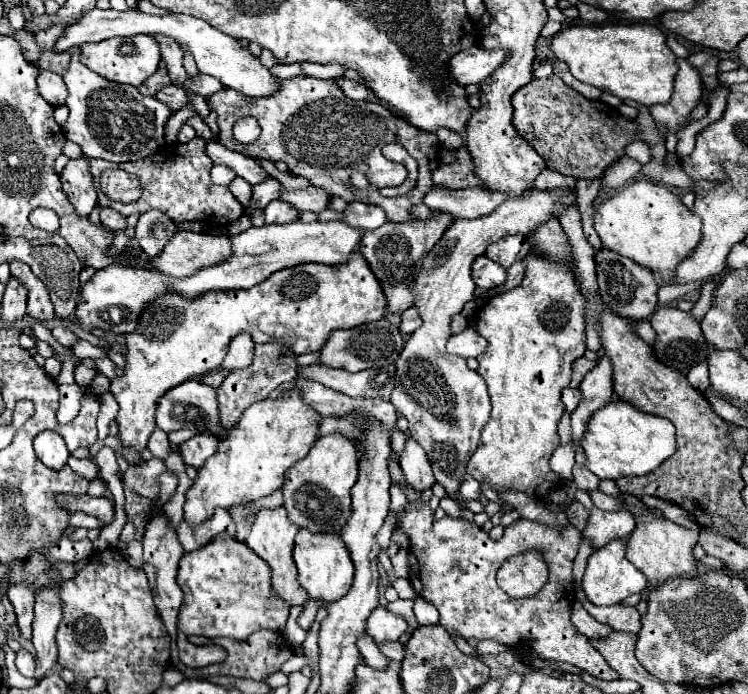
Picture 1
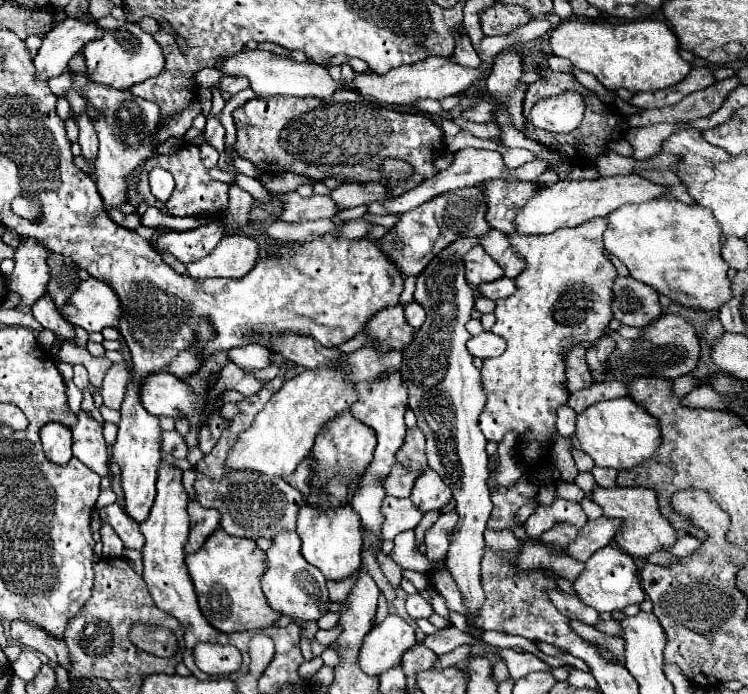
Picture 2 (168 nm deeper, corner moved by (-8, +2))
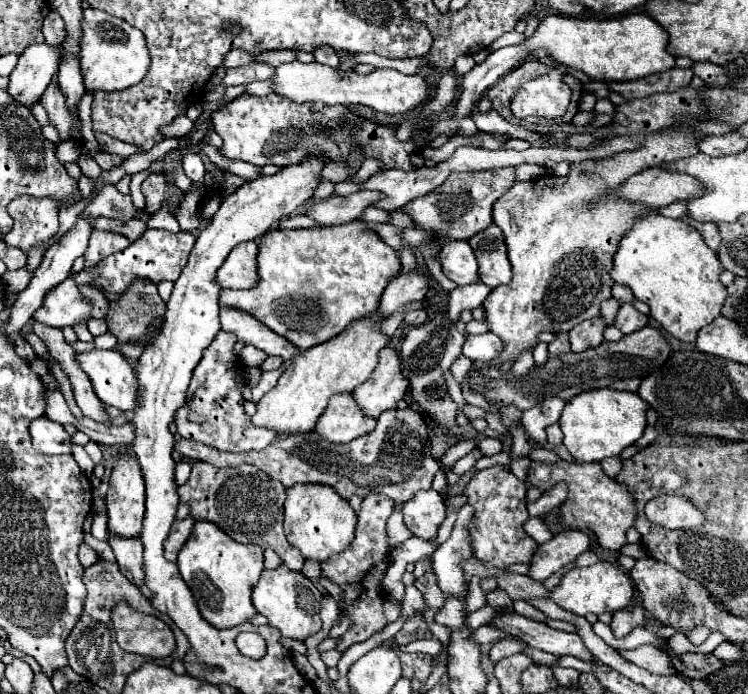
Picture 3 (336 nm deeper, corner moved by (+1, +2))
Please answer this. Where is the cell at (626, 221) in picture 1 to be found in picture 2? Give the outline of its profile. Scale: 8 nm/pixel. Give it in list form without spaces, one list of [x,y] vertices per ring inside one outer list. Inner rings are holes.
[[[655,198],[641,204],[623,204],[607,216],[609,226],[605,230],[605,248],[619,256],[629,268],[629,274],[643,284],[649,284],[659,294],[669,296],[673,302],[683,306],[695,306],[703,310],[717,310],[723,302],[729,300],[731,288],[727,280],[729,266],[721,258],[721,228],[719,222],[711,216],[711,210],[683,204],[675,198]]]

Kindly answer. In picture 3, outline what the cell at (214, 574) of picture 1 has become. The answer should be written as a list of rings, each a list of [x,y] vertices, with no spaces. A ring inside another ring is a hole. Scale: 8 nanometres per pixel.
[[[196,520],[188,542],[182,546],[178,554],[178,568],[184,582],[190,586],[200,614],[216,628],[232,628],[256,614],[250,592],[252,586],[258,584],[264,550],[254,544],[238,544],[230,540],[218,526],[210,522]]]

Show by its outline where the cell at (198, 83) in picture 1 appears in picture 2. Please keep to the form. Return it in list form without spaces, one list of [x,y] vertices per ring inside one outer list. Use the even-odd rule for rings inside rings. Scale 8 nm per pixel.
[[[223,76],[221,82],[219,82],[219,88],[221,88],[221,92],[229,92],[229,94],[233,96],[233,94],[237,94],[239,90],[249,88],[249,82],[247,82],[247,78],[243,78],[243,76]]]

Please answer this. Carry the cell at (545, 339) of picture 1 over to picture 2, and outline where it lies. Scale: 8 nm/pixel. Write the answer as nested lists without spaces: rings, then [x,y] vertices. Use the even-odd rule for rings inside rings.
[[[489,180],[481,188],[487,204],[487,224],[509,236],[527,266],[515,280],[517,292],[499,300],[495,308],[497,322],[491,332],[507,340],[507,350],[497,358],[483,360],[481,374],[487,390],[487,406],[479,416],[479,428],[487,440],[497,444],[507,432],[513,432],[523,464],[533,472],[541,472],[541,466],[547,464],[553,436],[557,436],[557,408],[569,398],[563,356],[581,342],[599,340],[613,318],[611,286],[617,270],[603,256],[607,220],[595,218],[575,228],[561,228],[543,236],[519,236],[513,230],[515,212],[537,186],[531,182]]]

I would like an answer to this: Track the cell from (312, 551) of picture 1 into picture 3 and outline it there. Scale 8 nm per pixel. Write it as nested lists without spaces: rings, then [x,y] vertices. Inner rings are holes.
[[[294,484],[294,488],[286,488],[286,502],[284,502],[284,532],[292,546],[296,546],[304,558],[316,558],[318,562],[330,558],[336,552],[342,552],[354,540],[356,528],[356,514],[348,500],[342,500],[334,492],[334,488],[326,488],[322,484]]]

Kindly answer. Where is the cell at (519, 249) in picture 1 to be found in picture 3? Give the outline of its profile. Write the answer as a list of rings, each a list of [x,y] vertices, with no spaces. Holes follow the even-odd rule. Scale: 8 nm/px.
[[[490,224],[486,230],[478,232],[478,236],[472,236],[468,242],[480,266],[478,270],[480,282],[484,282],[490,288],[508,284],[512,278],[512,268],[506,256],[506,244],[504,244],[502,230],[496,224]]]

